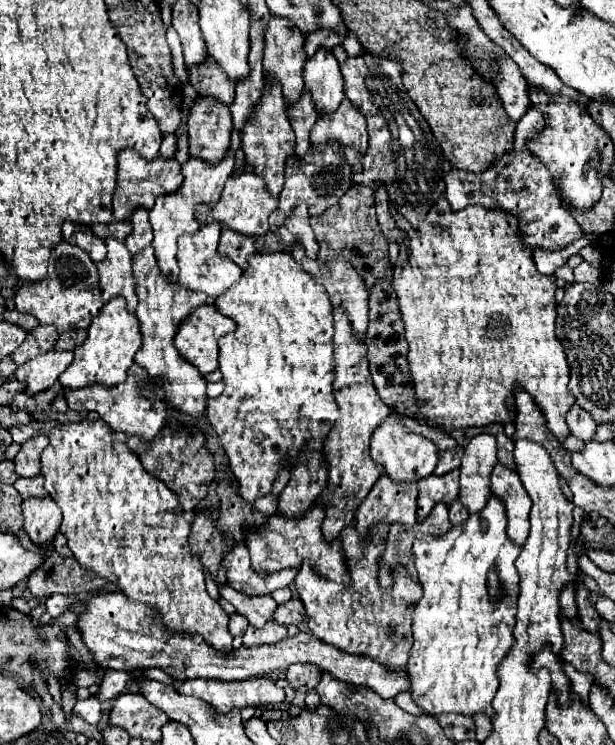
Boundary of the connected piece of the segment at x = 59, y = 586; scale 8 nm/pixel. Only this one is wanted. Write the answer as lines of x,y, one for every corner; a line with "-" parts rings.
55,549
27,579
27,587
35,597
49,597
53,593
77,595
101,585
105,585
103,579
93,579
93,575
83,573
73,557
61,557

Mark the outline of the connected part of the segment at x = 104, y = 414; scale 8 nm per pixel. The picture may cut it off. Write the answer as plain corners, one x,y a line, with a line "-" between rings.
137,363
131,365
129,373
127,373
127,381
115,387
101,387
101,385
89,385
83,389
75,389
75,391
65,391
69,409
73,411
97,411
101,415
101,419
113,429
113,431
123,431
127,435
137,435
141,441
151,441
155,439
155,435
159,435
159,431
165,425
165,403
163,403
163,387
159,385
159,381
149,379
147,371
143,367
139,367

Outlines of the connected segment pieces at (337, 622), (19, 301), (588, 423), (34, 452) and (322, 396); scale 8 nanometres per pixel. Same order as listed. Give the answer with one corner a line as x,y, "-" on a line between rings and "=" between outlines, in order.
355,523
347,527
347,531
343,531
343,551
347,565
349,569
355,569
351,585
337,585
333,581
321,579
307,563
303,563
303,567
299,569
295,585
307,611
309,631
317,639
335,645
345,653
371,657
373,661
385,665
389,671
397,671
409,661
409,651
413,645
411,623
413,611
421,599
421,585
415,583
405,569
397,569
395,585
391,589
379,587
377,573
385,547
375,535
381,535
379,529
371,535
371,543
363,545
363,539
355,531
=
63,241
51,251
47,277
39,283
23,283
17,291
15,305
17,311
33,315
41,325
55,325
59,333
87,329
93,315
99,315
103,307
97,265
83,249
=
573,405
571,411
567,413
567,425
571,429
571,435
577,437
577,439
581,439
581,441
591,441
595,437
597,423
579,405
=
39,435
35,439
29,439
25,445
21,445
21,451
13,459
15,473
19,477
37,477
41,473
41,451
49,445
47,435
=
289,253
249,257
249,267
215,305
237,323
237,329
219,339
219,371
225,391
217,399
209,399
207,419
229,457
229,467
239,483
239,495
253,503
271,493
279,465
287,463
293,467
305,447
323,447
329,427
337,423
339,411
333,393
333,307
321,281
309,277

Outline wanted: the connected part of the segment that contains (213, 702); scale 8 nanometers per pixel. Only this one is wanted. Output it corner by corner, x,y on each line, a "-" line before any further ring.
255,677
247,681
211,681
191,679
179,689
181,695
193,695
205,699
217,713
229,713
231,709
277,705
283,703
285,693
269,677

